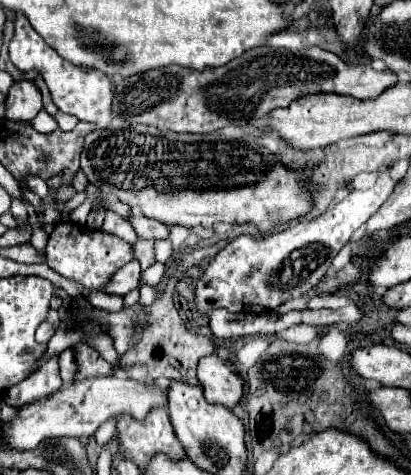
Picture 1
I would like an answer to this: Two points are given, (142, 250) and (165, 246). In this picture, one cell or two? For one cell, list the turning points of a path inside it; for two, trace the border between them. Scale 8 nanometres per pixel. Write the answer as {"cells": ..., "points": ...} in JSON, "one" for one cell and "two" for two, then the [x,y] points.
{"cells":"two","points":[[155,240],[154,254],[156,262]]}

